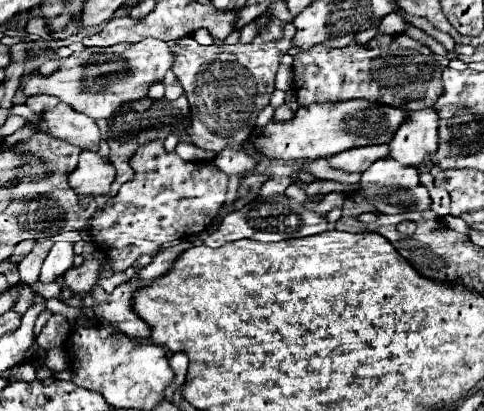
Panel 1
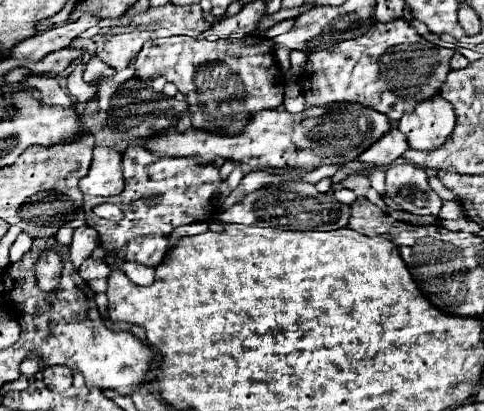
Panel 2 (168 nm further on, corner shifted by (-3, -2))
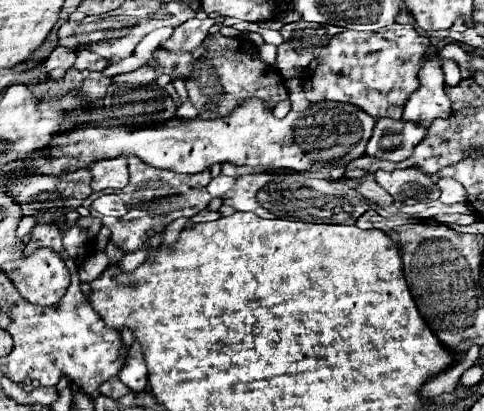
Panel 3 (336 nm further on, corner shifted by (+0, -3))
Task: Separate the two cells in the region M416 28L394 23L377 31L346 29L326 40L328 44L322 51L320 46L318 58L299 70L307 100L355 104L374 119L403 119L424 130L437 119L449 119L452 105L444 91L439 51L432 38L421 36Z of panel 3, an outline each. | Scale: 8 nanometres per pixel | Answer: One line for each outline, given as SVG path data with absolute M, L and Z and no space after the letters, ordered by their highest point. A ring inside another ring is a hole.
M394 23L377 31L346 29L326 40L328 44L322 51L320 46L318 58L299 70L307 100L355 104L374 119L401 120L410 95L421 87L419 75L433 43L431 37L421 36L416 28Z
M434 43L429 48L429 60L422 65L419 80L421 87L410 95L402 119L427 130L437 119L447 120L452 115L451 101L444 91L441 58Z

